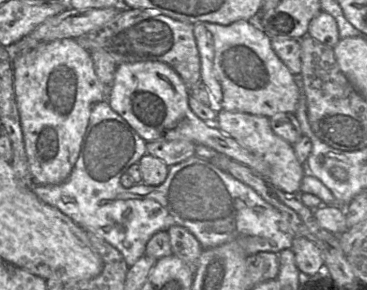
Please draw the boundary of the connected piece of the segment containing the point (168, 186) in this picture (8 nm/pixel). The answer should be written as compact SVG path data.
M103 100L96 105L94 105L88 127L86 129L81 150L78 156L78 159L73 167L73 170L69 177L60 184L55 185L40 185L35 184L31 190L39 197L40 200L45 202L48 205L51 205L58 209L61 213L65 214L69 218L71 218L75 223L77 223L80 227L86 230L86 232L91 232L101 238L103 238L106 242L115 247L124 257L127 265L131 268L143 255L145 255L145 249L150 238L159 231L166 231L171 226L182 226L186 228L200 243L203 249L210 249L217 246L220 246L224 243L230 241L237 241L239 245L242 247L247 256L254 255L259 252L273 252L279 253L284 249L290 249L292 246L293 239L297 236L291 226L288 218L283 215L279 210L266 202L255 190L251 187L243 184L239 180L233 178L226 171L221 170L216 165L214 165L211 161L216 155L221 155L215 152L213 149L202 145L195 144L195 154L191 158L178 163L176 165L170 166L168 175L166 180L159 186L149 186L143 183L135 184L131 188L124 188L121 185L121 177L126 173L129 167L133 164L137 164L140 159L147 153L146 150L146 141L143 140L137 132L124 120L118 113L116 113L109 105L107 100Z

